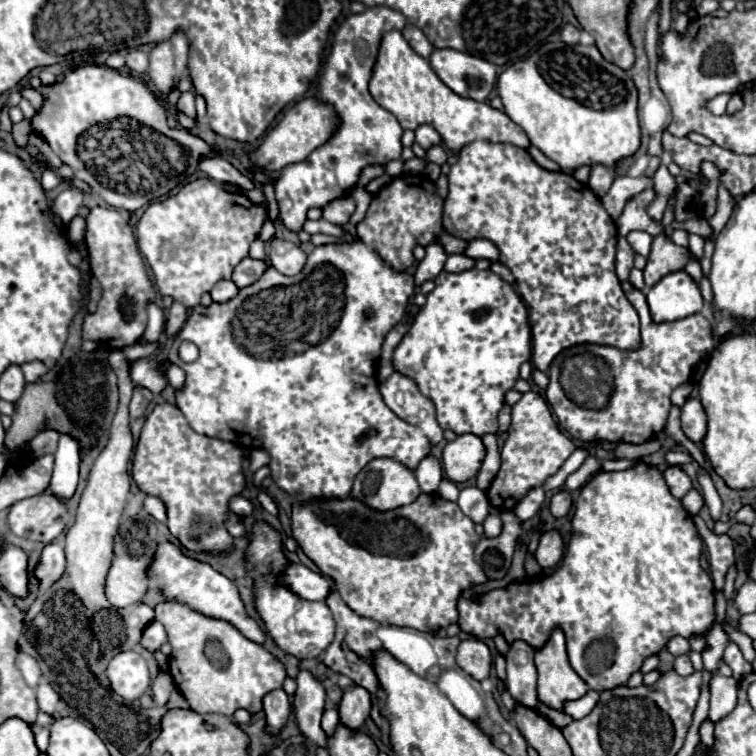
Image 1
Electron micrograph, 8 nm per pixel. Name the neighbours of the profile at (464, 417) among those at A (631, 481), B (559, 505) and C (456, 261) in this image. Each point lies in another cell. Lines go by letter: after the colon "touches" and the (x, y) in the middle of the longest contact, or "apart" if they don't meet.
A: apart
B: apart
C: touches (459, 272)

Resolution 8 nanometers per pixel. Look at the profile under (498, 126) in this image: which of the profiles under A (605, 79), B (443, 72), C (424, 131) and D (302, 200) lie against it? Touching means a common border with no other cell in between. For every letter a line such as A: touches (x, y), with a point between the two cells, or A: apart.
A: touches (517, 125)
B: touches (451, 88)
C: touches (433, 128)
D: touches (381, 105)

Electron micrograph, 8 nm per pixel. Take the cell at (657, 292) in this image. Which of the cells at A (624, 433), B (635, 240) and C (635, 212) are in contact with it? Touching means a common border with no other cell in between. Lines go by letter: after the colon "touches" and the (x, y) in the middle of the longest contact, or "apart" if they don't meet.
A: touches (666, 321)
B: apart
C: apart

